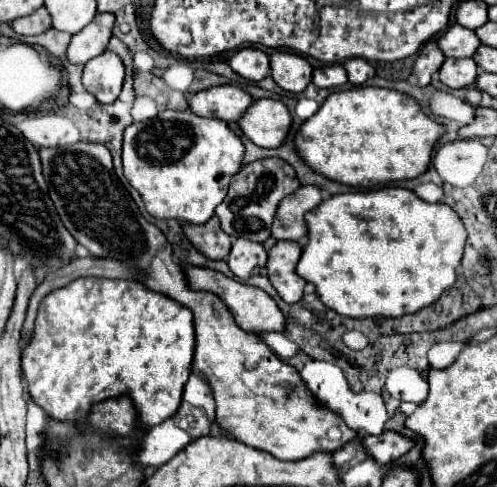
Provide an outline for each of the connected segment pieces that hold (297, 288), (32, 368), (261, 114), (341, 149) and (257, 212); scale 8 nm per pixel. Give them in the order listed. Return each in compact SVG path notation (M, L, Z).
M277 241L269 251L267 277L285 303L297 303L303 297L305 281L295 271L299 257L301 245L293 241Z
M81 277L41 301L33 339L23 351L21 367L33 401L53 419L81 423L93 403L127 393L135 399L139 427L147 431L177 411L183 387L191 375L193 351L193 315L187 307L181 307L181 303L157 291L149 291L139 281Z
M257 99L239 119L241 131L259 147L277 149L289 135L293 117L279 99Z
M353 87L331 93L321 109L301 125L295 137L295 145L301 159L309 163L317 173L345 185L373 187L387 181L403 181L423 175L429 169L431 151L443 133L445 127L431 119L419 101L411 95L381 87Z
M267 157L267 159L253 161L249 165L243 165L243 169L231 179L227 197L215 209L221 221L221 229L233 239L243 237L249 241L263 243L269 237L269 227L273 225L281 199L295 193L299 187L301 183L297 179L295 169L279 157Z

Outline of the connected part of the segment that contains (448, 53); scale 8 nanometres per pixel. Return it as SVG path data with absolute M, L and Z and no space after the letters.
M459 23L451 25L441 37L439 47L445 53L445 57L473 57L481 41L477 39L475 31L469 31L467 27L461 27Z

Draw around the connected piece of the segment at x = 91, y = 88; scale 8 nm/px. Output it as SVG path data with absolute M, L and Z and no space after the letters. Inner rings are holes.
M103 51L95 59L89 59L85 63L85 69L83 69L83 85L91 95L95 95L95 99L99 103L113 103L119 97L123 77L125 77L125 65L123 65L121 57L117 53L113 53L113 51Z

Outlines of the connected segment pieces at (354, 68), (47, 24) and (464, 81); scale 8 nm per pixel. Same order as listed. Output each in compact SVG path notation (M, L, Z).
M347 59L343 63L349 83L353 85L363 85L367 79L371 79L375 75L375 69L365 61L365 59Z
M41 7L39 11L35 11L33 15L27 15L27 17L21 17L21 19L15 19L11 23L11 27L15 29L15 33L19 35L41 35L45 33L47 29L51 29L51 15L45 7Z
M445 59L439 69L439 79L451 89L461 89L473 85L477 73L479 67L473 63L473 59Z

